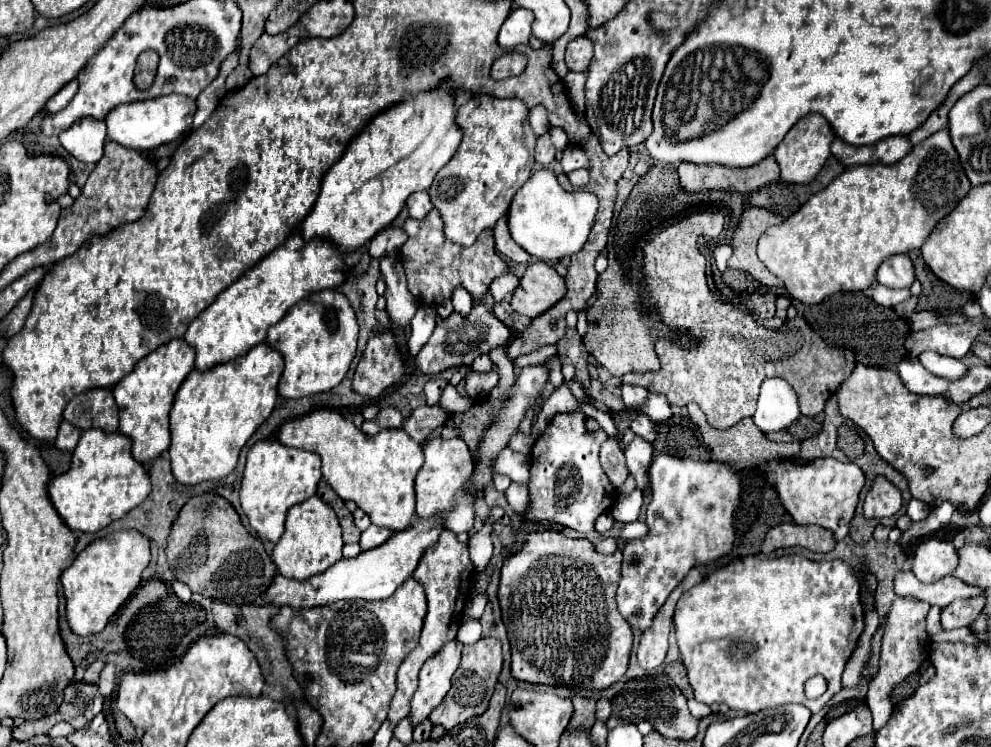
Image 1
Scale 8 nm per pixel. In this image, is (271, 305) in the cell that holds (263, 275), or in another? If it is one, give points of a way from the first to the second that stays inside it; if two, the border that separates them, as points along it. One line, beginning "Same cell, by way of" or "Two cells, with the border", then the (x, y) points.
Same cell, by way of (281, 293)

